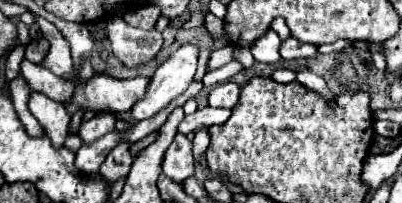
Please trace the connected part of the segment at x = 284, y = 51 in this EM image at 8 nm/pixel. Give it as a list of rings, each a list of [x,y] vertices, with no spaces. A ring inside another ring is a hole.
[[[288,38],[280,46],[280,54],[284,60],[296,60],[296,58],[314,58],[318,56],[318,48],[314,44],[304,44],[294,38]]]

